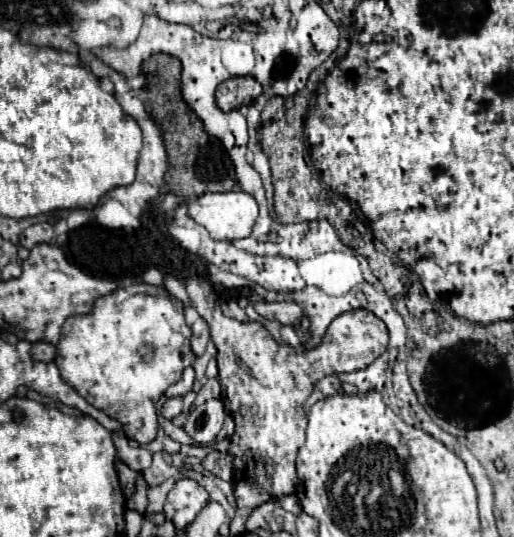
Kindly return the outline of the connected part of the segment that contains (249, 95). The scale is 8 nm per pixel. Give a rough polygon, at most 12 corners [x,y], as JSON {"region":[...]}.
{"region":[[237,76],[217,86],[223,112],[249,106],[261,94],[251,76]]}

